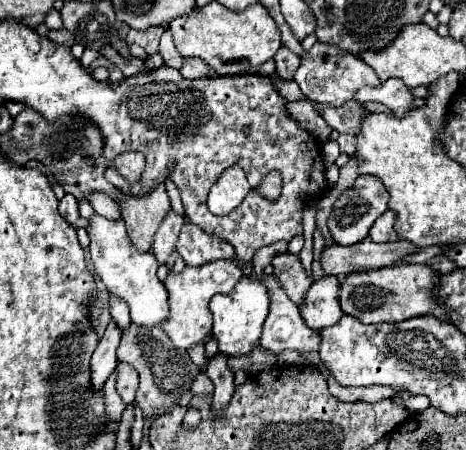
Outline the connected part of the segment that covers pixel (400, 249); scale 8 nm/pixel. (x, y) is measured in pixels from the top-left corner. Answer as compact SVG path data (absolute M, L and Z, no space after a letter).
M366 237L350 247L336 243L332 247L326 247L320 255L320 265L326 275L348 275L352 271L368 271L402 263L402 257L412 253L414 249L416 245L404 239L394 243L374 243Z

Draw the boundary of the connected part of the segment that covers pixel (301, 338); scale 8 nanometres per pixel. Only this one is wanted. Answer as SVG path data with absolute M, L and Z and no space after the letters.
M266 275L262 281L268 287L271 302L263 324L260 345L276 355L284 349L318 351L318 331L302 323L300 309L296 303L286 299L286 293L282 287L278 287L274 275Z

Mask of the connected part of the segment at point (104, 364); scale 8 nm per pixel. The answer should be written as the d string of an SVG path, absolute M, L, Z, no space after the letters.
M110 321L104 337L98 341L98 347L90 361L90 387L94 391L102 391L106 379L116 367L116 347L120 343L120 331L114 321Z

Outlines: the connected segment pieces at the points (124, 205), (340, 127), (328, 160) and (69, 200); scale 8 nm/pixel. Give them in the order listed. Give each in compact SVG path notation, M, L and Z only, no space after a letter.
M156 185L150 193L140 197L132 193L122 193L118 205L134 247L140 247L140 251L150 251L154 233L160 221L166 217L166 211L170 209L166 187Z
M350 101L342 107L330 107L330 105L316 105L316 111L324 117L324 121L336 129L338 133L350 133L356 135L362 119L368 115L368 111L362 109L362 105Z
M335 140L327 141L322 150L322 158L325 165L325 170L327 170L332 164L335 163L338 156L341 154L341 150Z
M64 195L60 199L60 205L58 205L58 213L70 223L74 225L78 219L80 219L80 213L78 213L78 201L74 195Z

